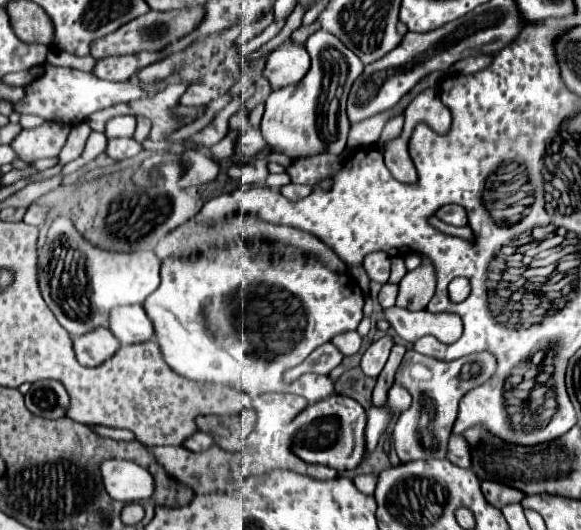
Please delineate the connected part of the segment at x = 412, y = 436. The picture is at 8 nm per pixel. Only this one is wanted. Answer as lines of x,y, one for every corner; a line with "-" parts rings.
408,348
394,376
394,382
400,382
412,396
412,406
404,414
400,414
392,432
398,458
402,462
444,458
448,452
448,438
452,434
452,426
456,422
460,398
468,390
484,384
494,374
494,368
496,360
488,352
470,354
452,362
442,362
418,354
414,348

